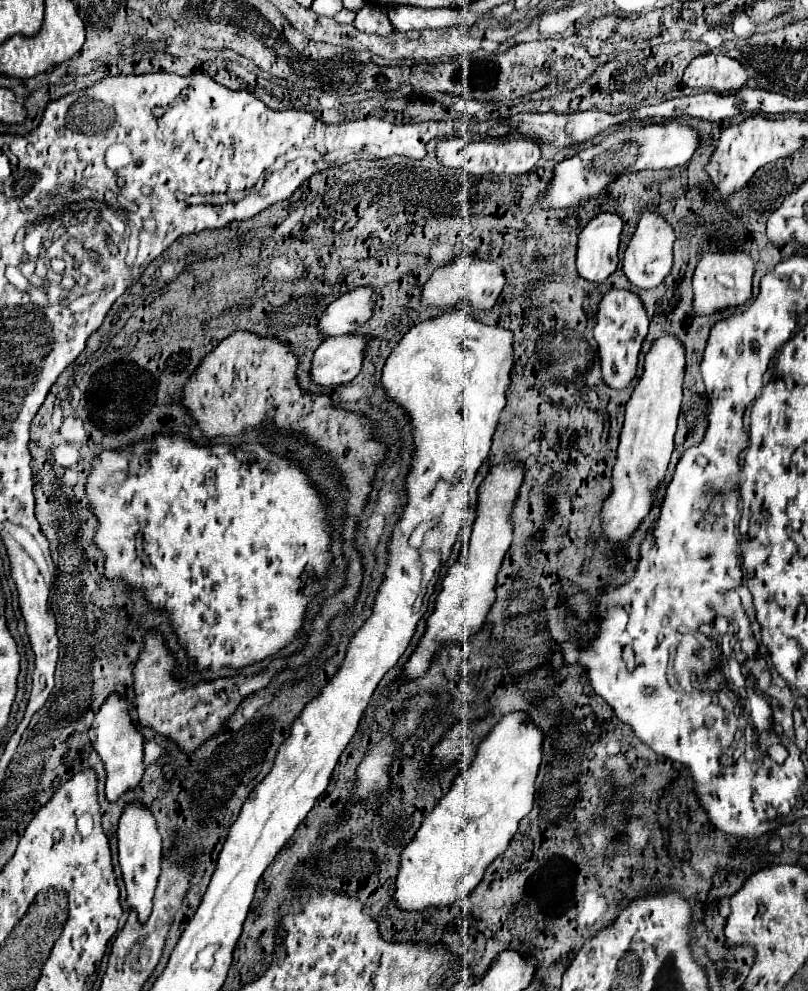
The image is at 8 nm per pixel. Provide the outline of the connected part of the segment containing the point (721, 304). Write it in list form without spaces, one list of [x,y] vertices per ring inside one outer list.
[[[705,253],[693,275],[693,313],[713,315],[733,305],[745,305],[751,299],[753,261],[747,253]]]

